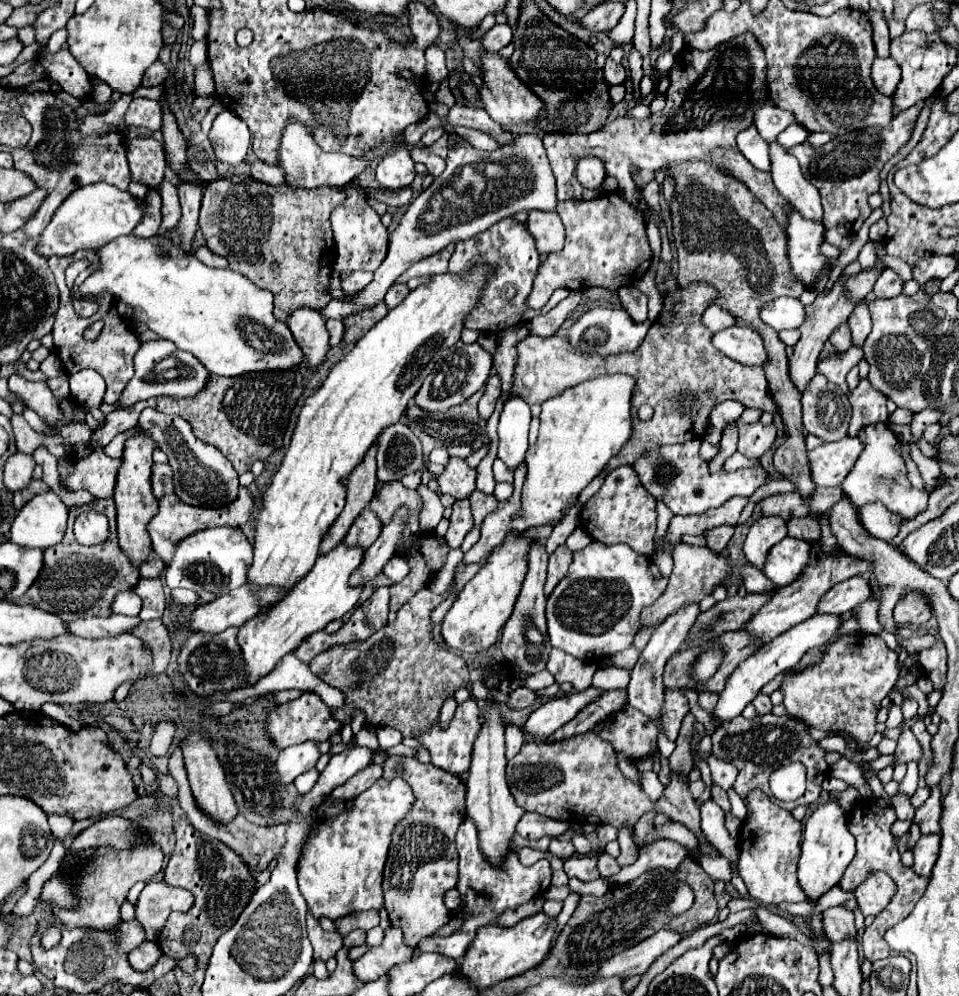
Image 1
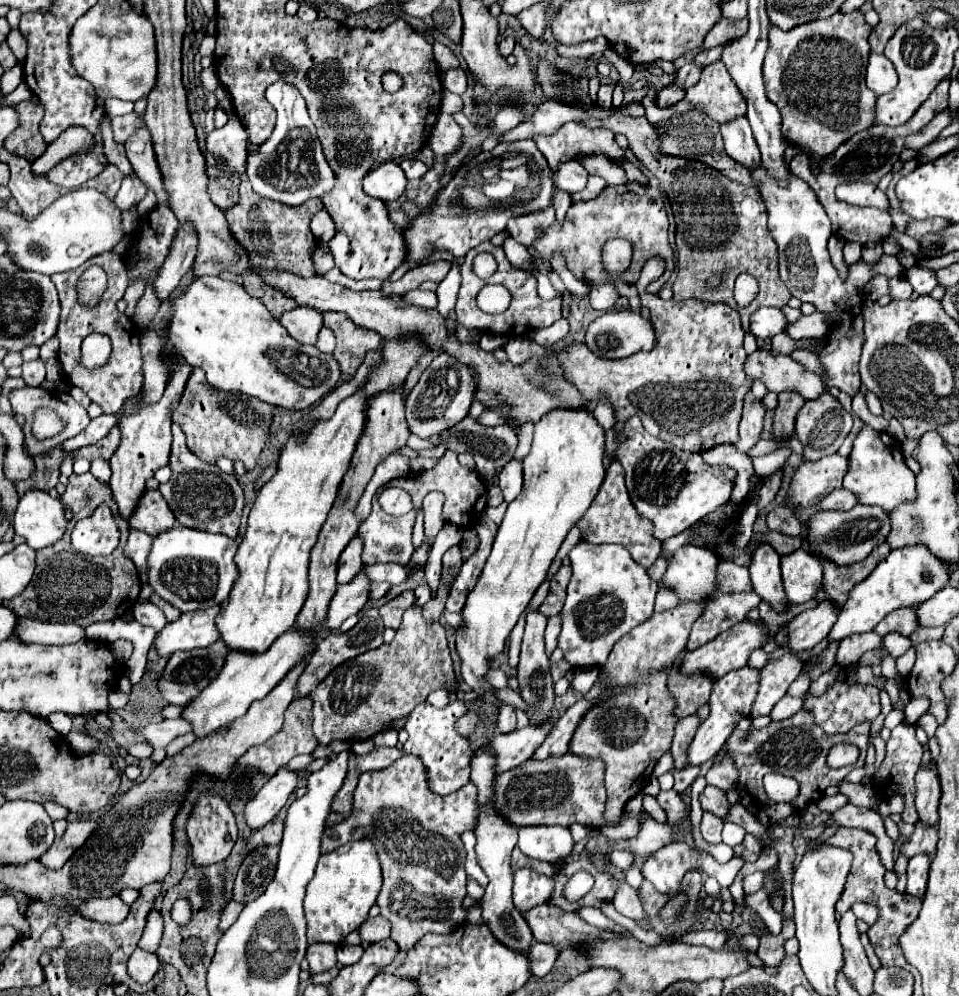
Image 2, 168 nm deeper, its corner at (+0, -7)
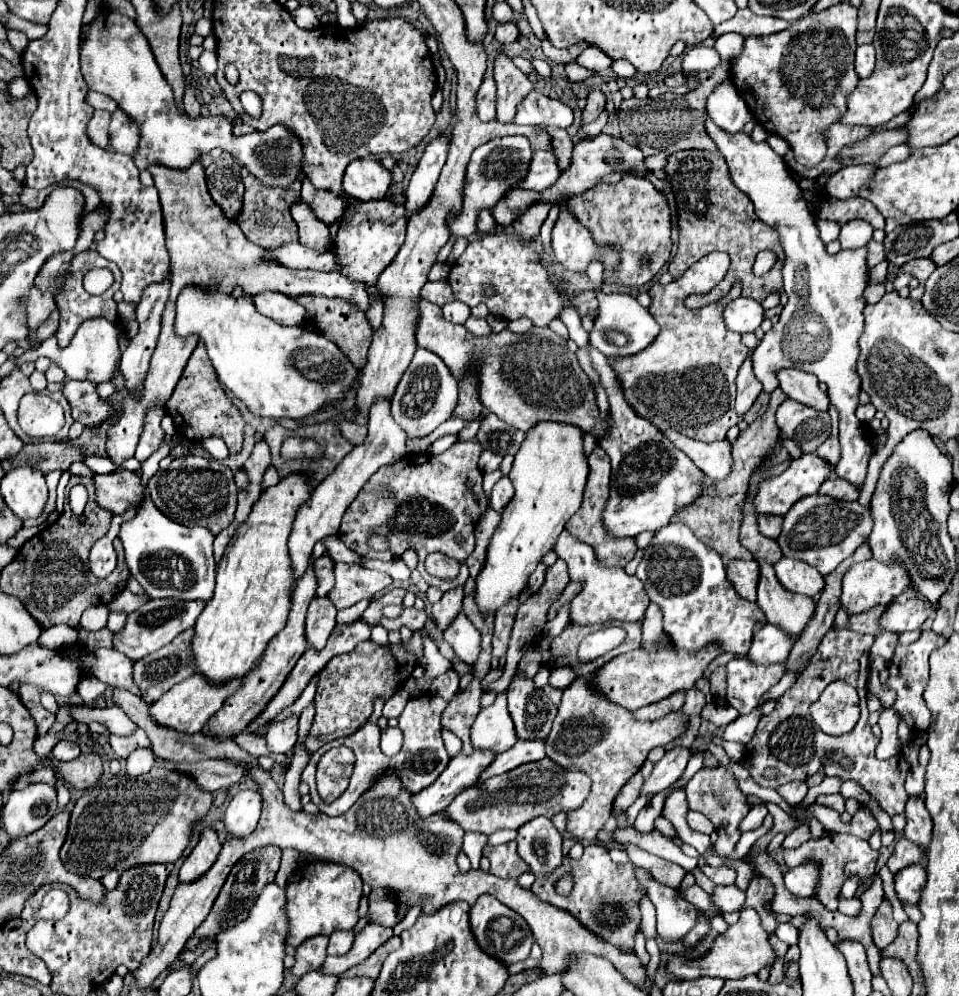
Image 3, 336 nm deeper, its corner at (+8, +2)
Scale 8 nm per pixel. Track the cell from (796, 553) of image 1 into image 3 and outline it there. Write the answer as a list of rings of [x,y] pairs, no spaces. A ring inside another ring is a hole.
[[[781,558],[773,568],[777,574],[777,580],[789,592],[815,596],[823,590],[823,576],[815,568],[811,568],[809,564],[805,564],[801,560]]]

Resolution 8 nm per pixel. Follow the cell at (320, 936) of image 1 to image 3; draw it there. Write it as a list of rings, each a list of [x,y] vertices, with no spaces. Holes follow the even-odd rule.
[[[317,935],[309,938],[307,942],[303,942],[301,946],[297,946],[295,964],[291,968],[291,974],[301,978],[303,974],[307,974],[311,970],[317,970],[327,956],[328,942],[329,937]]]

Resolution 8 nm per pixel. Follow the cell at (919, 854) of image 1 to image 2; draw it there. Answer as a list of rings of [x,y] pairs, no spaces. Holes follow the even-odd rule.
[[[915,855],[909,859],[907,865],[907,893],[911,895],[925,895],[927,887],[927,873],[929,873],[931,855]]]

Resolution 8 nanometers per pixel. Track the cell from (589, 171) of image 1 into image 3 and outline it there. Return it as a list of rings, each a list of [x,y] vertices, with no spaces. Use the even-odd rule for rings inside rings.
[[[537,150],[531,156],[531,166],[527,170],[527,178],[523,178],[523,182],[519,184],[519,188],[527,188],[527,190],[545,190],[551,188],[559,178],[559,168],[553,160],[553,156],[545,150]]]

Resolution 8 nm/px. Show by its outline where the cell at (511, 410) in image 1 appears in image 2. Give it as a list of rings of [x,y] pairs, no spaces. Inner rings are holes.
[[[511,459],[499,473],[499,487],[503,489],[505,501],[511,503],[521,493],[523,483],[523,463],[521,459]]]

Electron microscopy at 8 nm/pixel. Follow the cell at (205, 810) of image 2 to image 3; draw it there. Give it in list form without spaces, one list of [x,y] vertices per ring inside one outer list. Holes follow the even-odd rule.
[[[207,828],[201,834],[199,844],[185,858],[185,862],[183,862],[181,870],[179,870],[179,882],[189,884],[189,882],[199,880],[211,868],[211,864],[215,864],[219,852],[221,852],[221,842],[217,838],[217,832]]]

